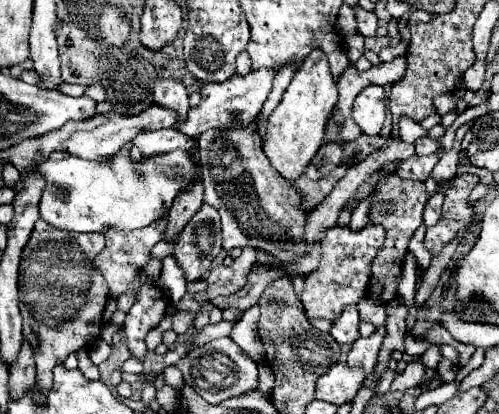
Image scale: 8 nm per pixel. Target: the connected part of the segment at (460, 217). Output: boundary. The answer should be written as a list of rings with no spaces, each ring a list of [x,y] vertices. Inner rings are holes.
[[[469,174],[455,176],[451,180],[451,188],[447,190],[443,202],[441,220],[431,226],[425,234],[425,246],[431,254],[439,254],[439,250],[461,230],[471,224],[471,208],[467,208],[467,196],[479,184],[479,180],[469,180]]]

